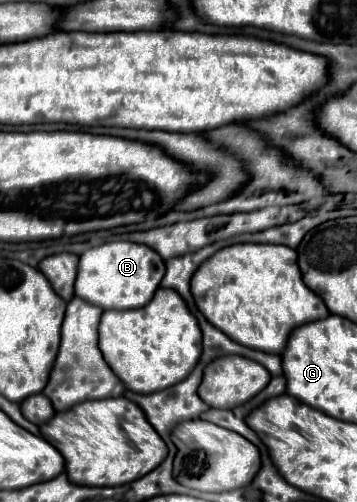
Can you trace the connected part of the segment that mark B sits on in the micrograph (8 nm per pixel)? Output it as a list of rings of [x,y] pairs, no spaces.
[[[108,242],[98,248],[90,248],[80,256],[78,276],[76,276],[76,296],[92,302],[100,308],[140,308],[146,306],[156,288],[164,278],[166,264],[164,260],[148,246],[140,246],[136,242]]]

